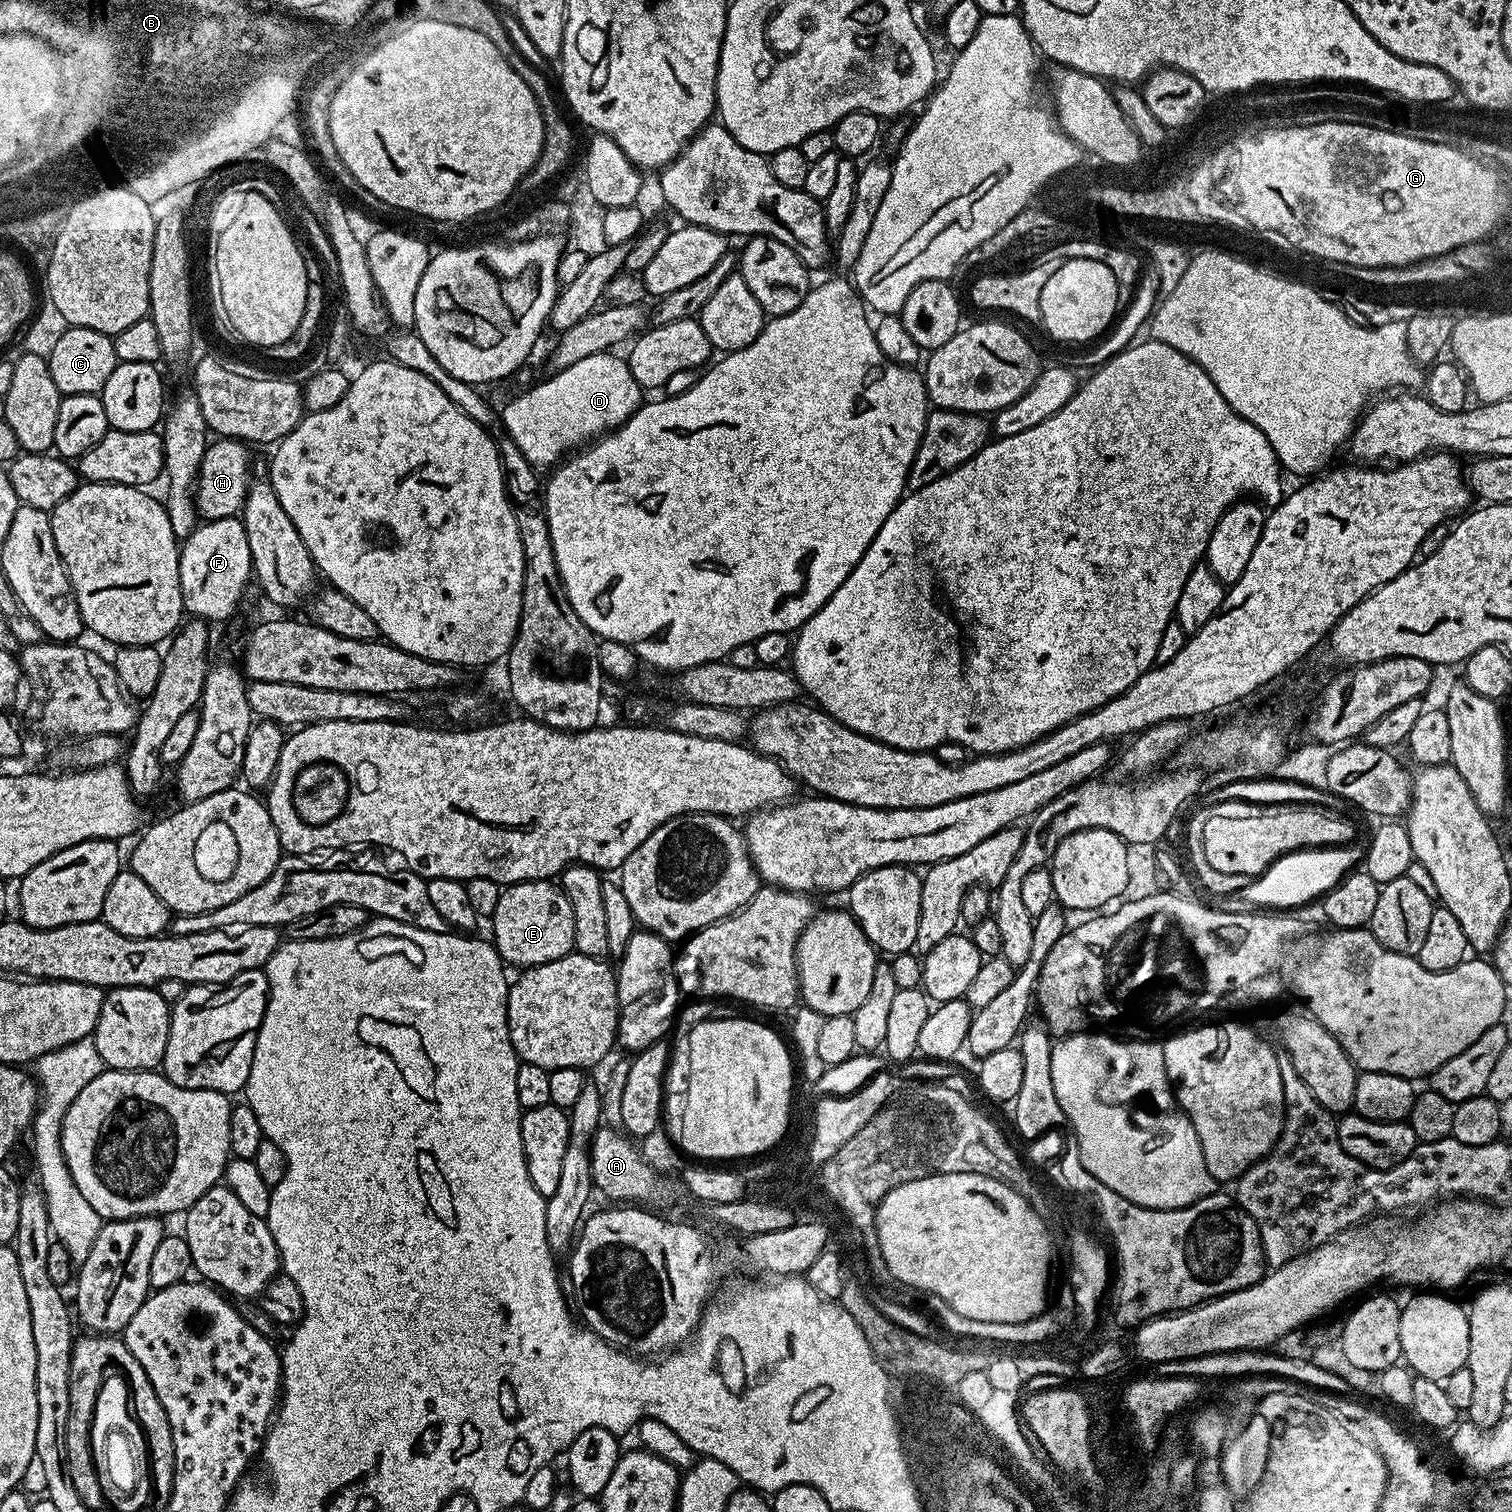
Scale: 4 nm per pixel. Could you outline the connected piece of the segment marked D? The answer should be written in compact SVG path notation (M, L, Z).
M611 351L590 354L590 358L582 358L582 362L574 362L574 366L566 366L566 370L553 372L541 384L525 390L502 408L503 431L514 442L526 459L536 465L537 469L548 470L565 459L573 450L587 445L589 442L619 428L636 413L642 403L640 383L630 374L630 366L623 355L612 356Z

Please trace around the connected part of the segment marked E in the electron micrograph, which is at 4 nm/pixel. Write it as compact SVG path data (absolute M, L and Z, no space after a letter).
M527 880L521 884L507 885L498 898L498 910L490 917L492 936L498 954L505 965L516 967L516 970L533 968L546 962L554 962L567 952L575 949L574 942L574 910L570 910L570 902L566 894L552 880Z

